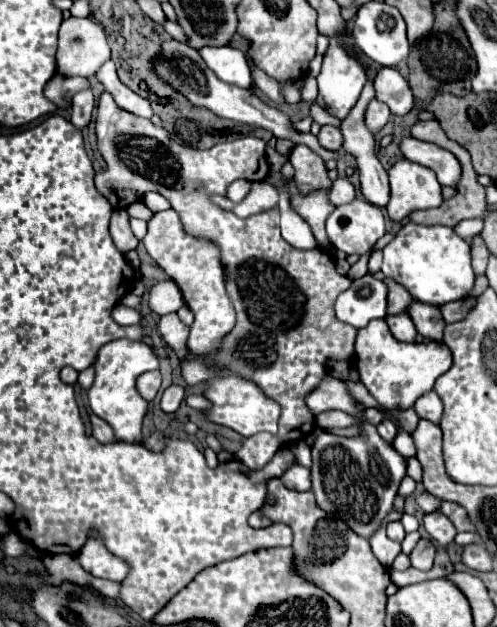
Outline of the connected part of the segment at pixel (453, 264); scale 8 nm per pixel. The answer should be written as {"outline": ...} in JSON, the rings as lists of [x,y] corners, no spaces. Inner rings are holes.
{"outline":[[[408,222],[382,252],[384,276],[394,278],[412,294],[414,300],[420,300],[424,304],[442,306],[452,300],[462,300],[474,286],[470,246],[448,226],[422,226]]]}

